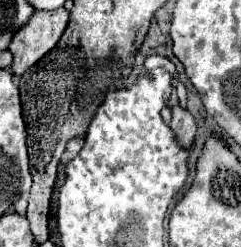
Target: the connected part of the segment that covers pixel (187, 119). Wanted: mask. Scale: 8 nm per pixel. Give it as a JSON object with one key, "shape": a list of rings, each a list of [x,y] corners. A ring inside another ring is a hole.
{"shape":[[[173,107],[171,113],[173,113],[173,117],[171,117],[169,127],[175,135],[175,141],[179,141],[179,145],[183,149],[191,151],[191,145],[195,141],[195,129],[197,129],[193,115],[187,109],[181,109],[181,107]]]}

